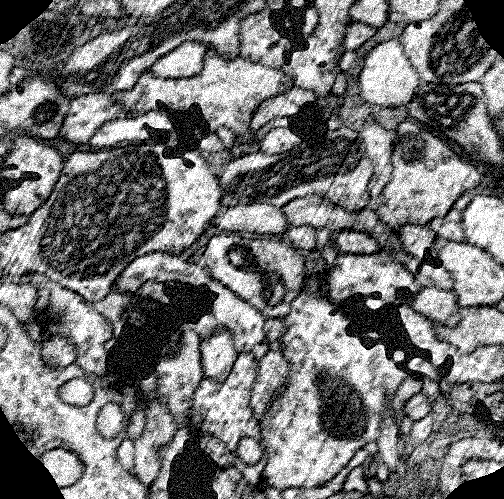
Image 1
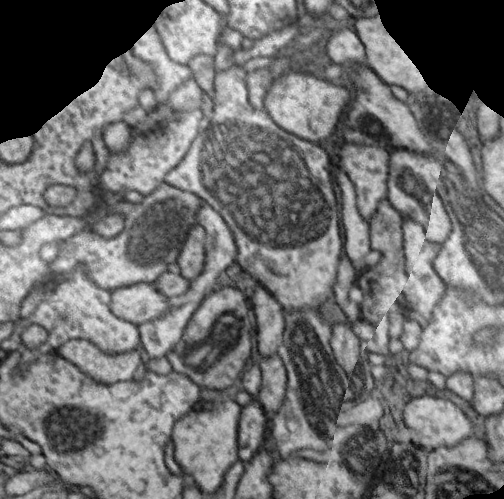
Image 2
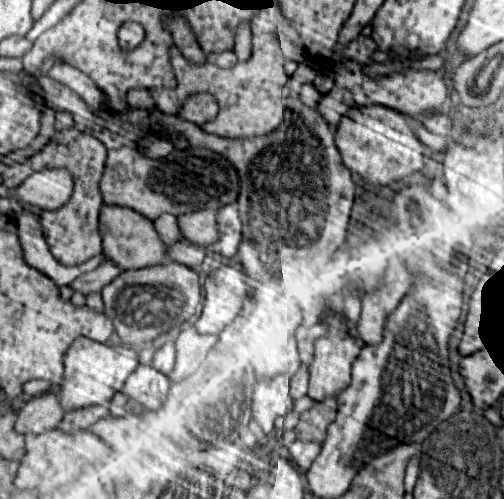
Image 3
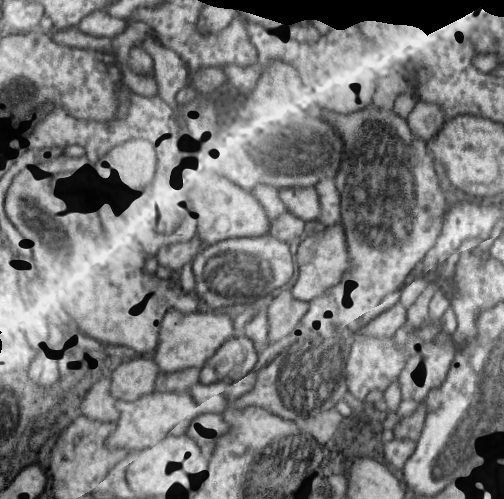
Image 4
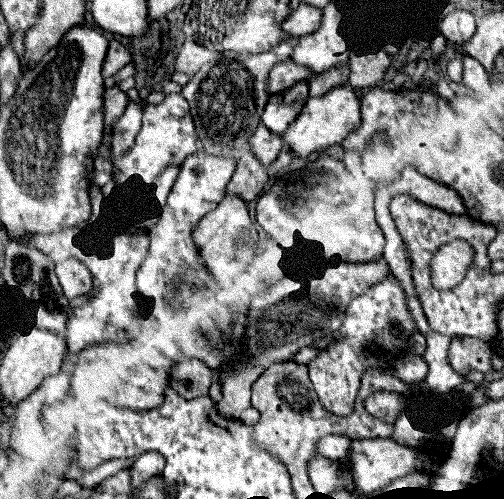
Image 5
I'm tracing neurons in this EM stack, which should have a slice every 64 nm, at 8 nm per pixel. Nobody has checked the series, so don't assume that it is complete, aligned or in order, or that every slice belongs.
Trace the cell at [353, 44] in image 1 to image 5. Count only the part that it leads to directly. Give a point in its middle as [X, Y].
[117, 57]

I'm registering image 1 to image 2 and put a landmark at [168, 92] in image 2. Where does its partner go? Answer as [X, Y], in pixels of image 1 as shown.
[9, 306]

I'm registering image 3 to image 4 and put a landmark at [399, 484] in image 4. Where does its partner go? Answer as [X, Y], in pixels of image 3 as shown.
[306, 482]

